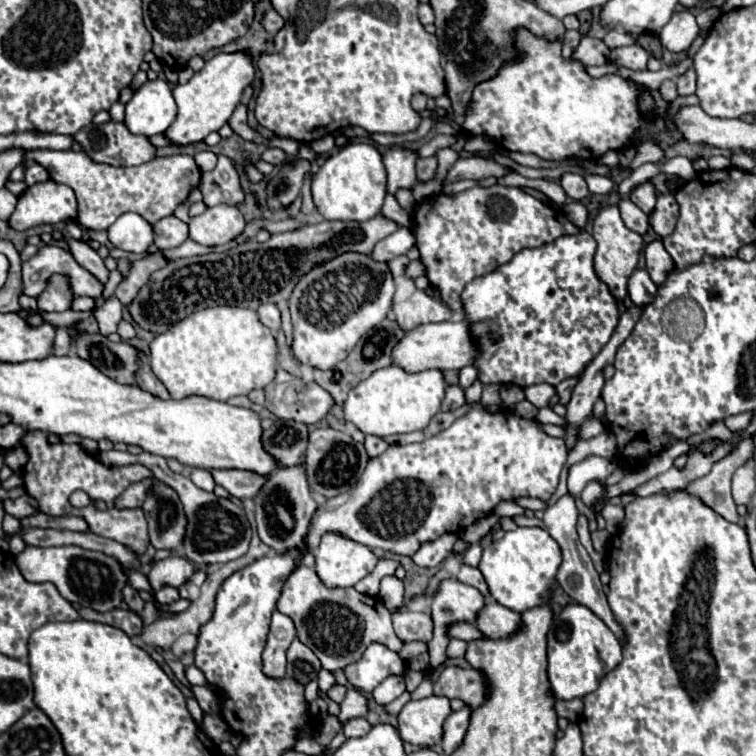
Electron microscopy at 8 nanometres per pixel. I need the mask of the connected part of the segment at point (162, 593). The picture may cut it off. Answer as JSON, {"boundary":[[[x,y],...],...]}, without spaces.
{"boundary":[[[164,586],[164,588],[160,588],[160,590],[156,592],[156,602],[158,602],[158,604],[172,604],[172,602],[176,602],[178,598],[180,598],[180,594],[178,594],[178,590],[172,588],[172,586]]]}

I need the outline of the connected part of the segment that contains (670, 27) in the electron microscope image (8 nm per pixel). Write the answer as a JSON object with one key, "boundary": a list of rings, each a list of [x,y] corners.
{"boundary":[[[682,10],[682,12],[674,12],[672,18],[668,20],[668,24],[660,30],[660,42],[664,48],[668,48],[670,52],[688,52],[688,48],[692,46],[692,42],[696,40],[700,28],[696,24],[696,18],[692,12]]]}

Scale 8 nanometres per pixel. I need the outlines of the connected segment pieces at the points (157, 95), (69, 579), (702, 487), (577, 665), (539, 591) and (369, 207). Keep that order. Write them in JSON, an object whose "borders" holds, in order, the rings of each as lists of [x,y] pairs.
{"borders":[[[[156,78],[148,80],[138,88],[132,100],[126,104],[124,124],[132,134],[154,136],[164,134],[168,126],[176,120],[176,102],[168,82]]],[[[26,546],[24,552],[16,556],[16,566],[28,582],[52,582],[58,588],[58,592],[76,606],[108,612],[118,608],[122,602],[126,574],[122,570],[122,564],[104,552],[84,550],[80,546]]],[[[752,438],[740,440],[736,448],[732,448],[724,458],[712,464],[712,470],[706,476],[692,480],[684,488],[684,492],[696,494],[696,498],[700,498],[712,510],[716,510],[724,520],[738,522],[740,516],[736,512],[736,504],[730,494],[730,482],[736,468],[746,464],[752,458],[752,454],[754,454],[754,440]]],[[[568,604],[552,622],[548,632],[548,682],[550,694],[560,700],[582,698],[600,684],[600,660],[604,670],[612,670],[622,660],[622,646],[608,626],[586,606]]],[[[516,528],[484,548],[478,570],[482,572],[490,594],[502,606],[524,612],[548,602],[554,590],[554,576],[560,566],[560,546],[544,528]]],[[[350,144],[330,156],[312,180],[312,196],[316,210],[326,220],[370,220],[384,204],[386,196],[386,170],[382,156],[374,144]]]]}

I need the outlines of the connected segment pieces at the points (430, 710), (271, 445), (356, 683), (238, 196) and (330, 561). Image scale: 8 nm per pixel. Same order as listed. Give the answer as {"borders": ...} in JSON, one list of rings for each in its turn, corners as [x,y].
{"borders":[[[[444,696],[410,700],[398,714],[396,728],[400,730],[400,738],[408,744],[424,748],[440,744],[442,724],[450,712],[450,700]]],[[[274,420],[274,424],[262,432],[262,446],[276,458],[278,466],[300,464],[308,446],[308,428],[294,420]]],[[[370,644],[360,660],[344,668],[346,680],[360,692],[372,692],[388,676],[400,676],[404,672],[404,660],[398,652],[388,650],[384,644]]],[[[218,156],[218,164],[214,170],[202,172],[198,188],[204,196],[206,206],[216,206],[216,204],[236,206],[244,202],[244,192],[240,188],[238,172],[226,156]]],[[[328,532],[322,536],[320,546],[314,550],[316,572],[326,586],[354,586],[364,576],[368,576],[378,556],[372,548],[352,542],[342,534]]]]}

